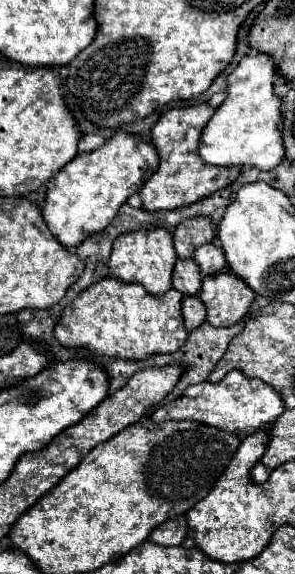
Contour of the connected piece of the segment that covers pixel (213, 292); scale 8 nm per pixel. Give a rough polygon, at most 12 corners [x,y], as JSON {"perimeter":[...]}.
{"perimeter":[[232,272],[202,282],[212,326],[238,324],[254,292]]}

